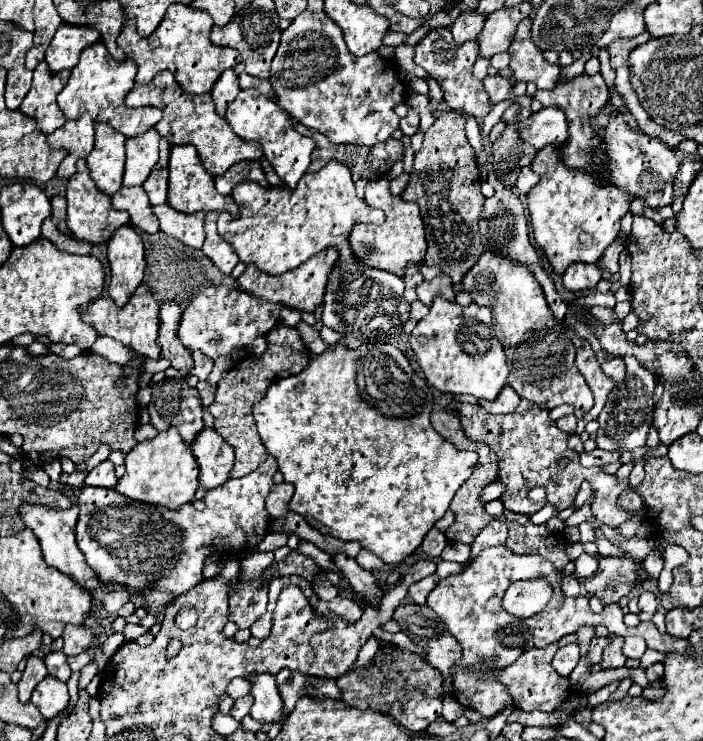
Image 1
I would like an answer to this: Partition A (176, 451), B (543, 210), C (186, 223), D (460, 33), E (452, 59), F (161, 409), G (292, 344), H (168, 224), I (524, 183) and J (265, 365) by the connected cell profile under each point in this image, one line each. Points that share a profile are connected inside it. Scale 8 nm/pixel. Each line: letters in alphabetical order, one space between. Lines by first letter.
A
B
C H
D
E
F
G J
I

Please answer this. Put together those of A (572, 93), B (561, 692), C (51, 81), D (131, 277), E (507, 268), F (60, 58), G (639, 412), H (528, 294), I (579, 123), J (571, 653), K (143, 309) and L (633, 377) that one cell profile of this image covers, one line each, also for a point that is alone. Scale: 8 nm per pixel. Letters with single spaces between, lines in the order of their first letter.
A I
B
C
D
E H
F
G L
J
K

